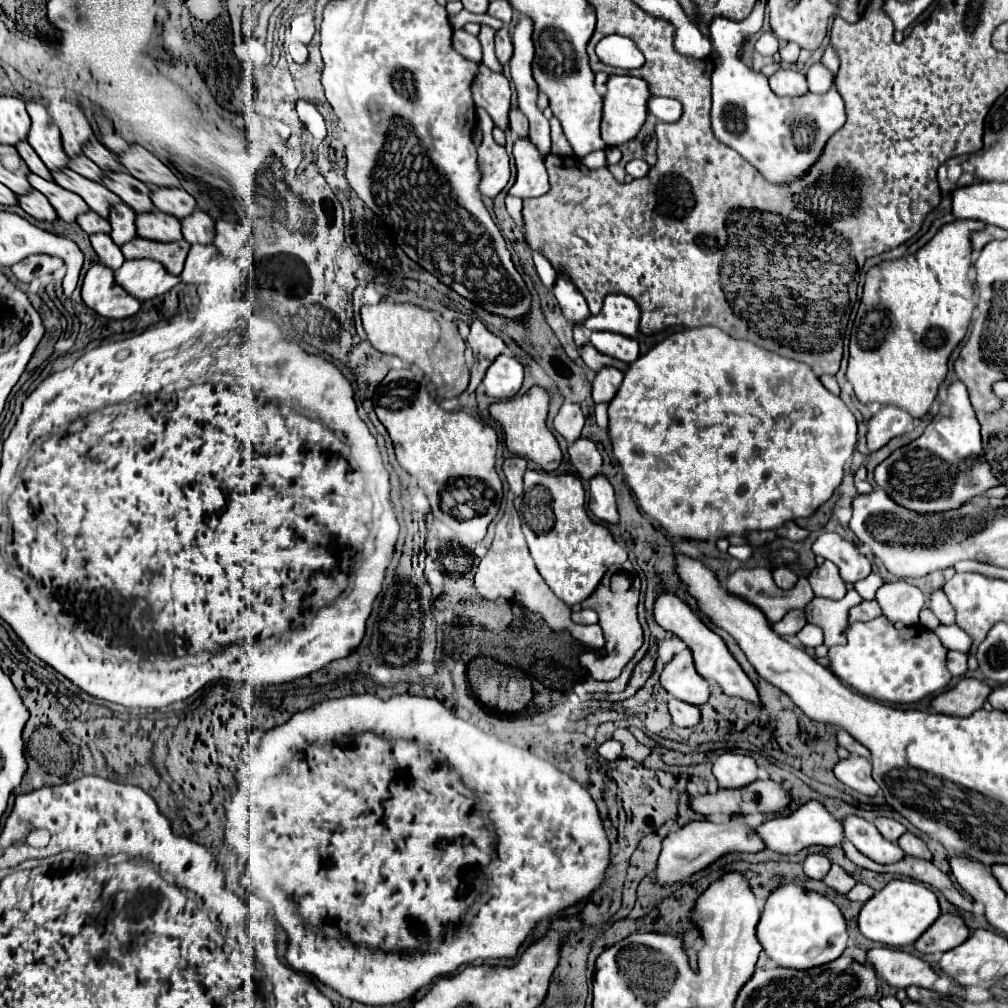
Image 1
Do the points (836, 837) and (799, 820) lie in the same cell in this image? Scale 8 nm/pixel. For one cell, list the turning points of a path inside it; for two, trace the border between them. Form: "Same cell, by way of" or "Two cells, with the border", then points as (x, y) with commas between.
Same cell, by way of (818, 829)

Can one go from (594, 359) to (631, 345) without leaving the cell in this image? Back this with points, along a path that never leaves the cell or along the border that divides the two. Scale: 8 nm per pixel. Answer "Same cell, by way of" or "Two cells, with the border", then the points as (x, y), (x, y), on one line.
Two cells, with the border (590, 342), (598, 351), (601, 351), (603, 354), (609, 355), (610, 357), (615, 357), (616, 359), (619, 359), (620, 361), (627, 363), (628, 365)

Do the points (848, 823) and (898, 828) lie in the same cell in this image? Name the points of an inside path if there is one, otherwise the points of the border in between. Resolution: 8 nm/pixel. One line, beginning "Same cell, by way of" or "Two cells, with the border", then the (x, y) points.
Two cells, with the border (873, 822), (873, 824), (876, 826), (876, 829), (880, 832), (880, 835), (882, 835), (884, 839), (887, 839), (891, 842), (898, 842)

